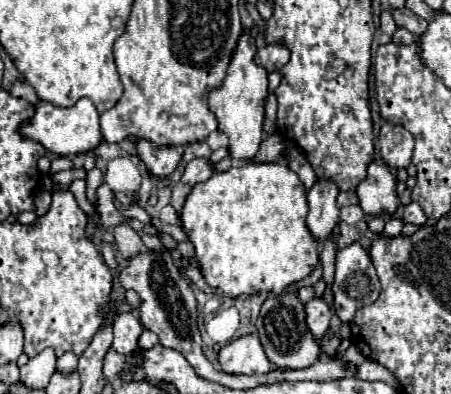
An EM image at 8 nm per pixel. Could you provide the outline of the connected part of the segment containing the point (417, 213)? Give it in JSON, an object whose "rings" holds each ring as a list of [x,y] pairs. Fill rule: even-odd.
{"rings":[[[410,202],[408,206],[404,206],[402,222],[406,222],[406,224],[416,224],[416,226],[424,226],[424,224],[426,224],[426,214],[424,214],[424,210],[420,208],[420,204]]]}

